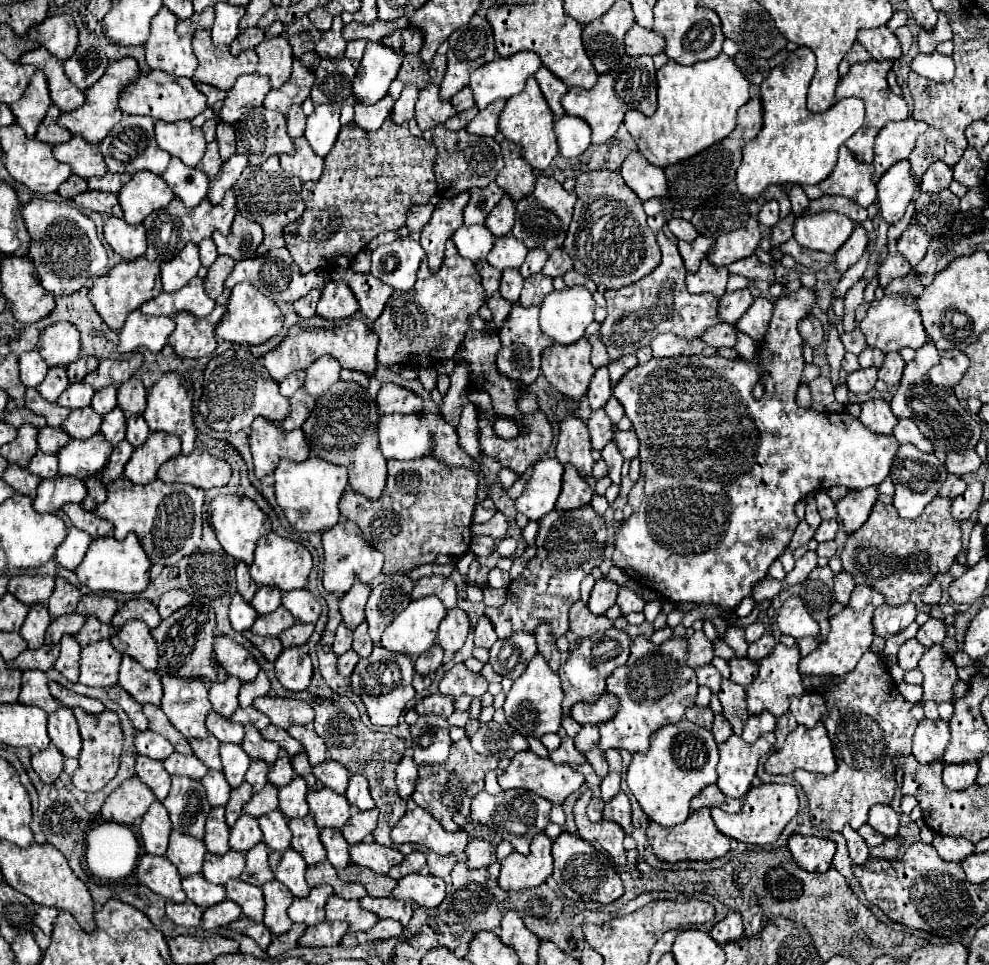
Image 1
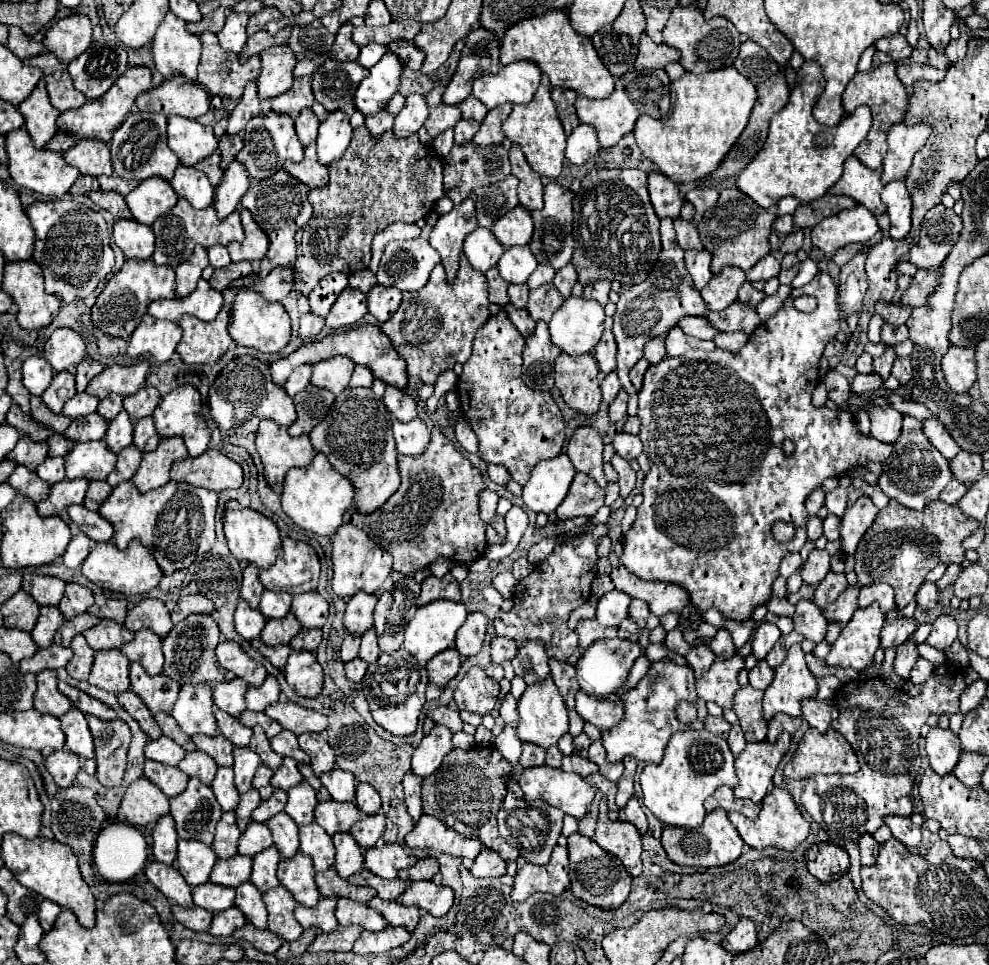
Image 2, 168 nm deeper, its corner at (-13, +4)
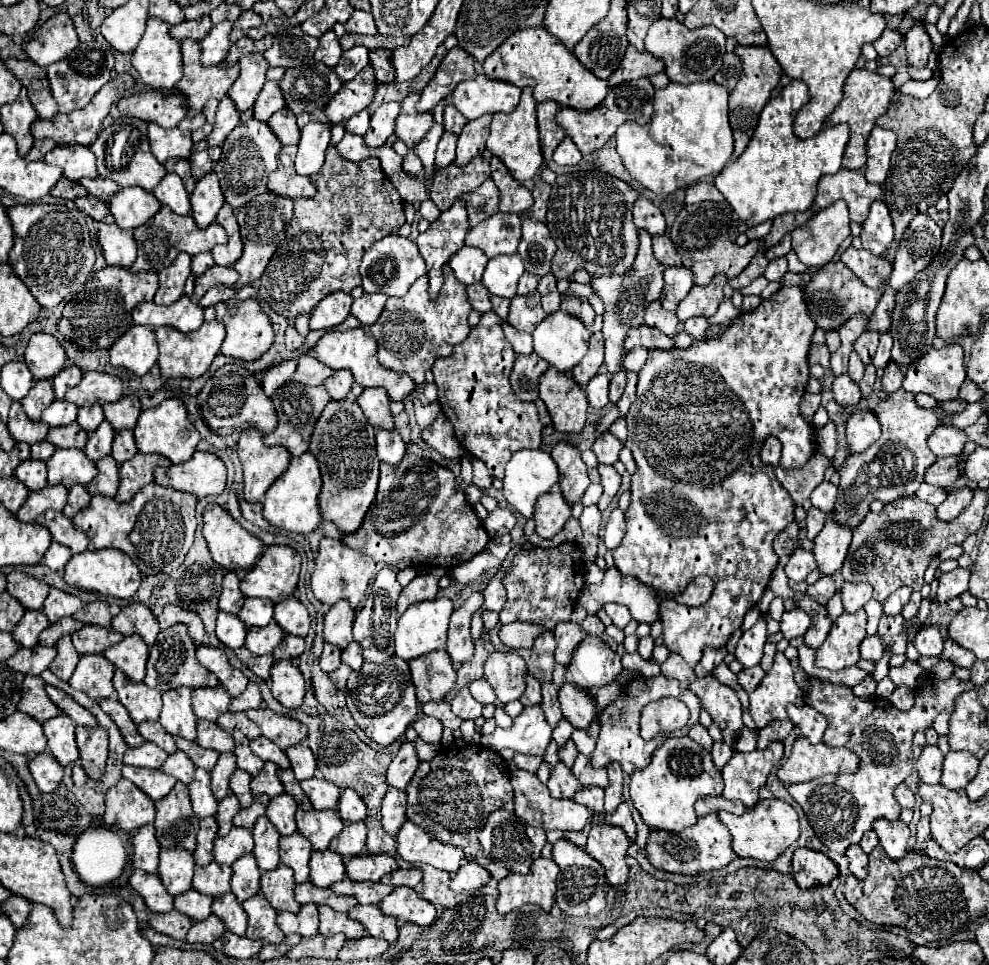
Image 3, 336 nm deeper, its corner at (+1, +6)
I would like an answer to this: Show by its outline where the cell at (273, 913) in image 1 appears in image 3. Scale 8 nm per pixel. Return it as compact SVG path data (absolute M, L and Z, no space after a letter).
M259 893L253 895L251 899L243 901L243 909L247 913L247 937L249 939L261 939L273 945L285 939L285 935L275 923L277 911L269 905L269 901L265 901L265 897L261 897Z

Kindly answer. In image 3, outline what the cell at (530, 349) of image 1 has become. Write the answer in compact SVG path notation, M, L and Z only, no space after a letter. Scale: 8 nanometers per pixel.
M537 353L531 355L517 355L513 371L511 371L511 385L515 395L521 401L537 401L539 397L539 377L549 369L547 361L539 359Z

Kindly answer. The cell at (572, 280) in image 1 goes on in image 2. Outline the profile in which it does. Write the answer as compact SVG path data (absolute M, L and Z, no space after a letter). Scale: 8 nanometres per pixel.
M595 281L595 283L587 283L583 289L583 297L585 299L595 299L601 305L605 305L609 301L609 291L611 291L611 281Z

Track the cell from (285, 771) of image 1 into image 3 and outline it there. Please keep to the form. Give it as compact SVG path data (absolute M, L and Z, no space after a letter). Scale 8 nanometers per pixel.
M271 761L263 765L263 769L257 777L253 777L251 793L253 795L269 795L269 797L275 797L275 795L283 793L283 785L277 777L277 767Z

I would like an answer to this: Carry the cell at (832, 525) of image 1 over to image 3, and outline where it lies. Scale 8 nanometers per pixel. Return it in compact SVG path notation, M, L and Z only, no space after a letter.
M811 507L809 511L807 511L807 539L815 539L817 537L817 533L819 533L819 529L825 525L825 521L827 521L827 515L823 513L823 511L819 511L819 509L815 509L815 507Z

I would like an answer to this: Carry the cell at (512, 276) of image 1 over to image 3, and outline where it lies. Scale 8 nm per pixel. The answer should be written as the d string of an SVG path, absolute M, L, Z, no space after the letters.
M491 297L491 303L493 303L493 311L501 317L501 319L505 319L507 317L507 313L509 313L509 305L511 305L511 301L507 301L507 299L501 299L501 297Z

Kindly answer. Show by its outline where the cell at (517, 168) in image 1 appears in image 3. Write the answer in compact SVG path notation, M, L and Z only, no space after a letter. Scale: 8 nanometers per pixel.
M497 157L491 159L491 179L499 189L499 211L521 215L533 205L531 191L517 183Z

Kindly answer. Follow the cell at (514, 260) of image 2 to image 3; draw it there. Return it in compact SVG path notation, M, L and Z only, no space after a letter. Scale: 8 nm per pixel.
M517 253L499 255L489 259L487 269L483 273L483 285L491 295L499 295L505 299L513 299L517 295L519 277L525 273L523 261Z

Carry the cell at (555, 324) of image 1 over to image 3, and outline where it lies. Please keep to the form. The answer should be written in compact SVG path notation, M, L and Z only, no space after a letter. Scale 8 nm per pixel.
M557 311L533 331L533 349L551 367L569 373L589 349L589 329L573 315Z

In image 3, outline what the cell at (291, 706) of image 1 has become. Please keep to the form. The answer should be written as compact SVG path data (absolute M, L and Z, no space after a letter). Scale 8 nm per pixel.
M249 709L245 711L245 715L255 721L261 733L275 745L279 745L283 751L293 745L299 745L307 737L307 727L303 723L285 715L277 715L269 709Z

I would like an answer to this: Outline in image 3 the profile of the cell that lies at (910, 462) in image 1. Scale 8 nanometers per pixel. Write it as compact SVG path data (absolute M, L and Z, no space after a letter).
M899 389L881 399L875 407L875 415L881 423L881 437L863 453L847 457L845 465L841 467L841 483L837 491L833 519L841 525L847 525L849 529L855 529L869 513L869 505L873 501L891 503L901 497L915 495L915 491L923 483L927 467L931 467L937 459L927 445L929 435L933 433L933 429L943 425L943 415L961 413L965 407L965 401L951 399L939 401L935 409L923 409L905 389Z

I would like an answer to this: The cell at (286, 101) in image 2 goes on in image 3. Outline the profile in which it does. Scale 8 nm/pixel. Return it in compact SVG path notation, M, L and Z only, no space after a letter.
M267 81L253 105L253 117L257 121L267 121L275 111L285 107L285 99L281 95L277 81Z

